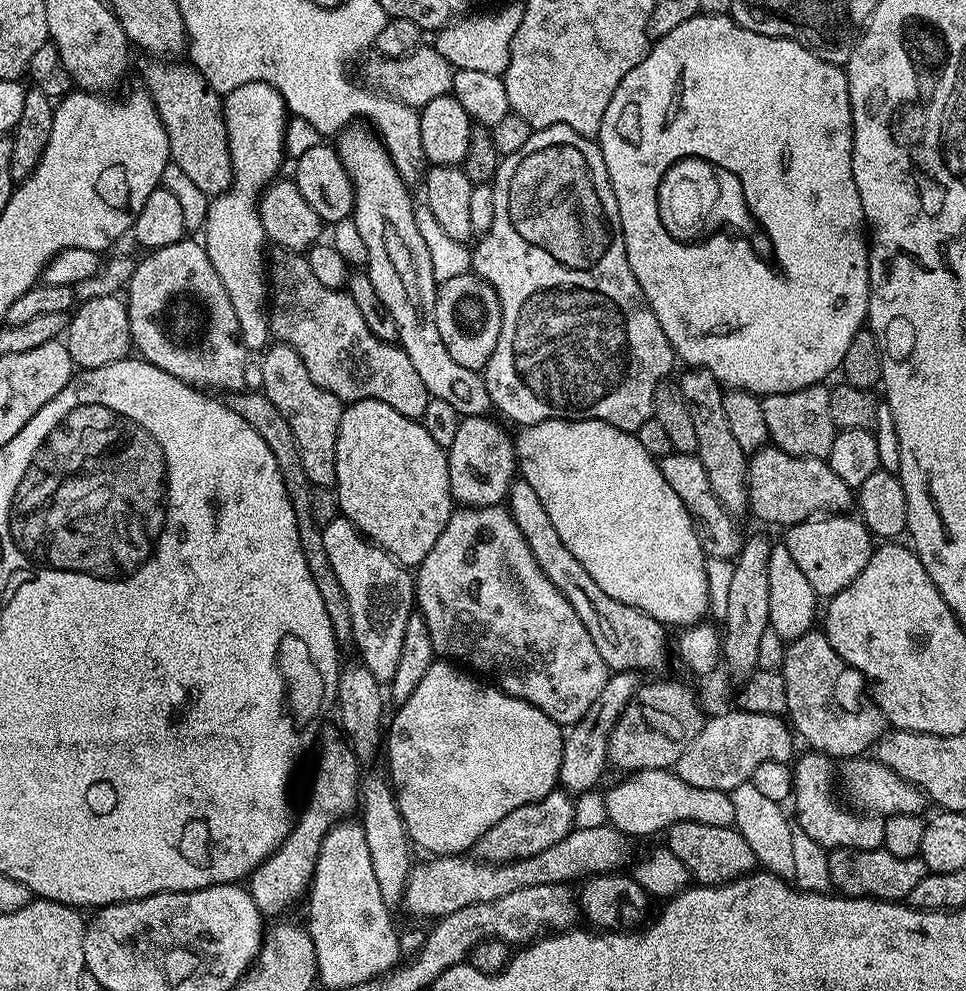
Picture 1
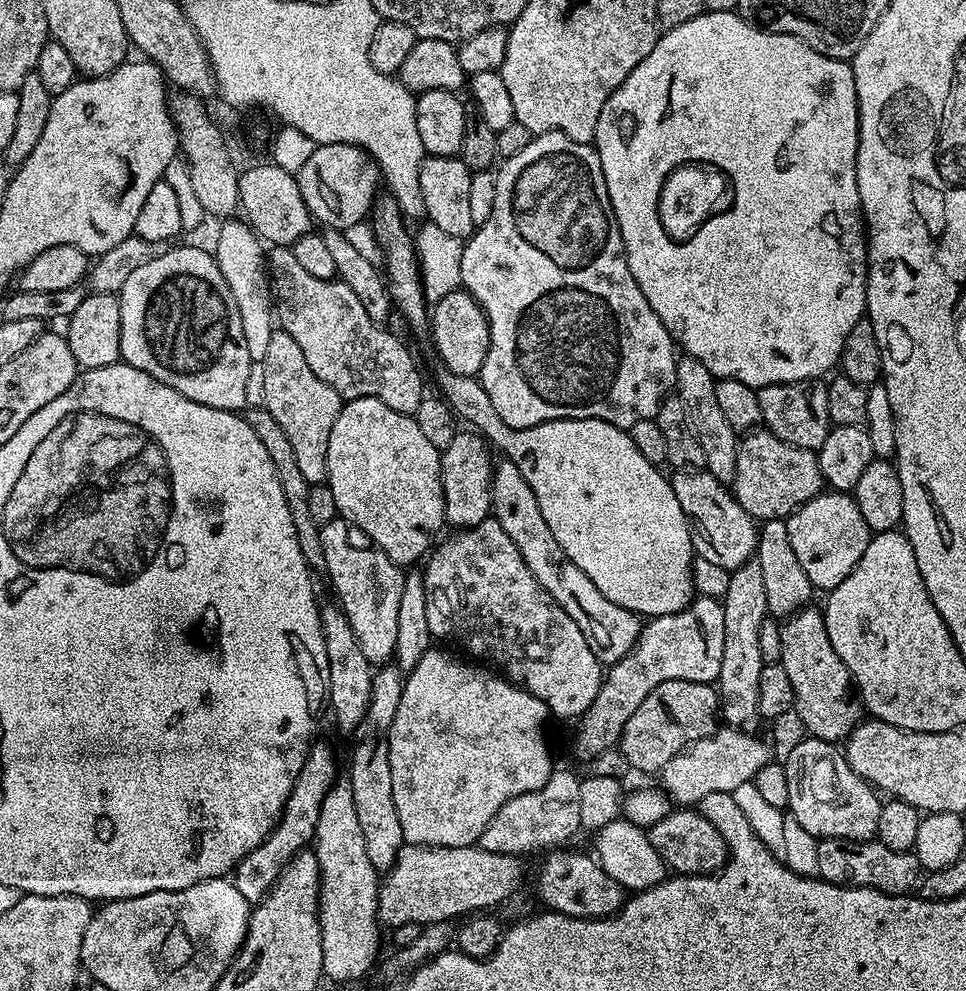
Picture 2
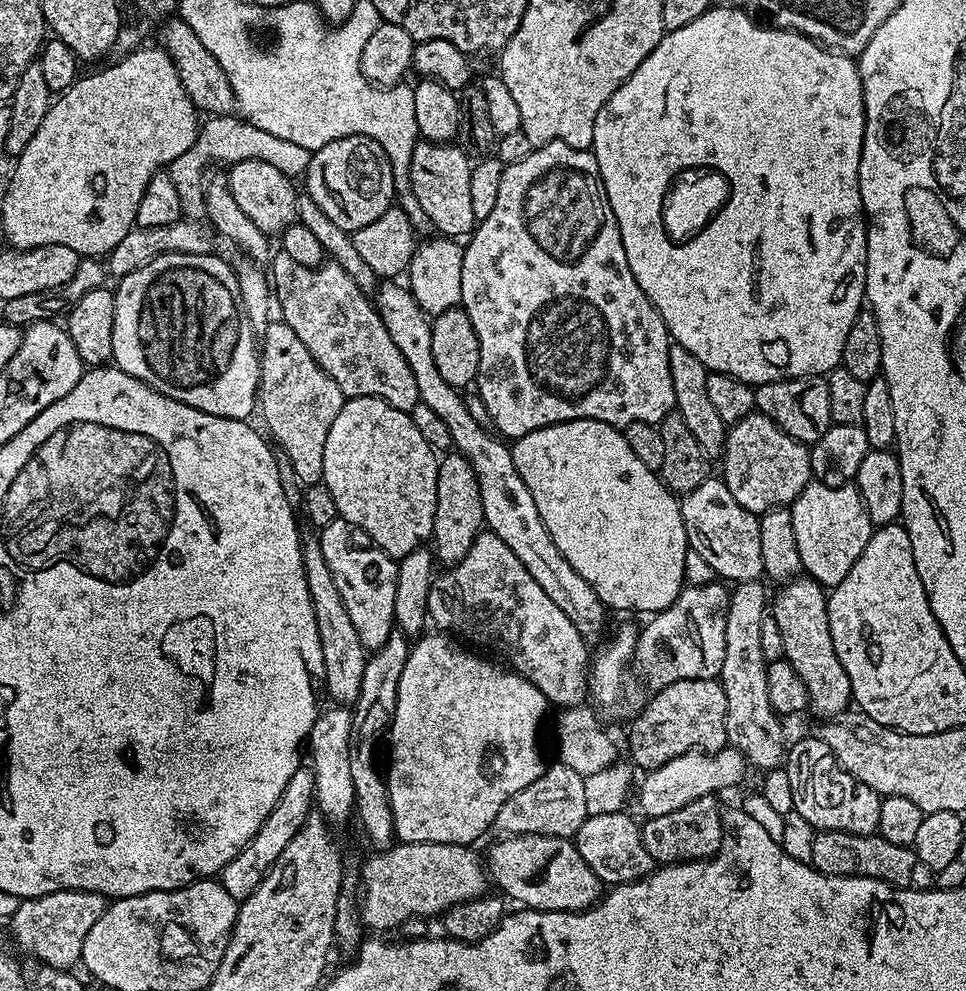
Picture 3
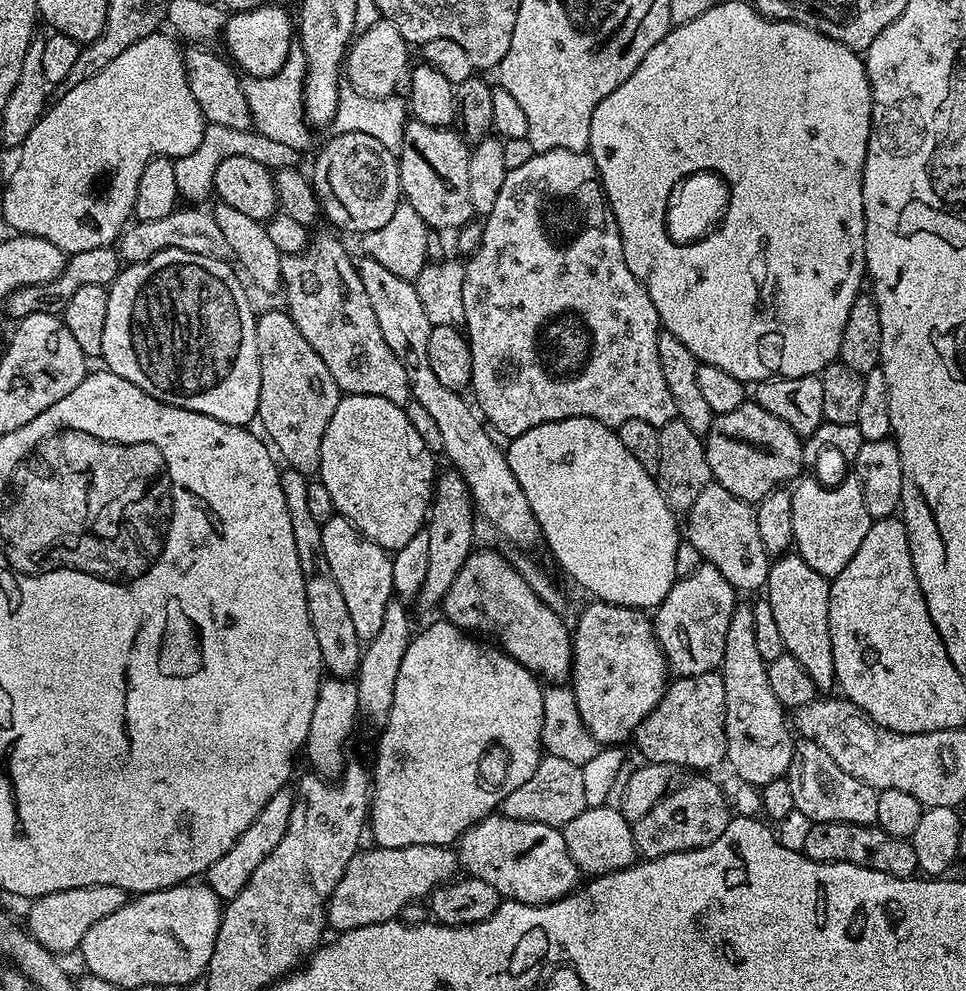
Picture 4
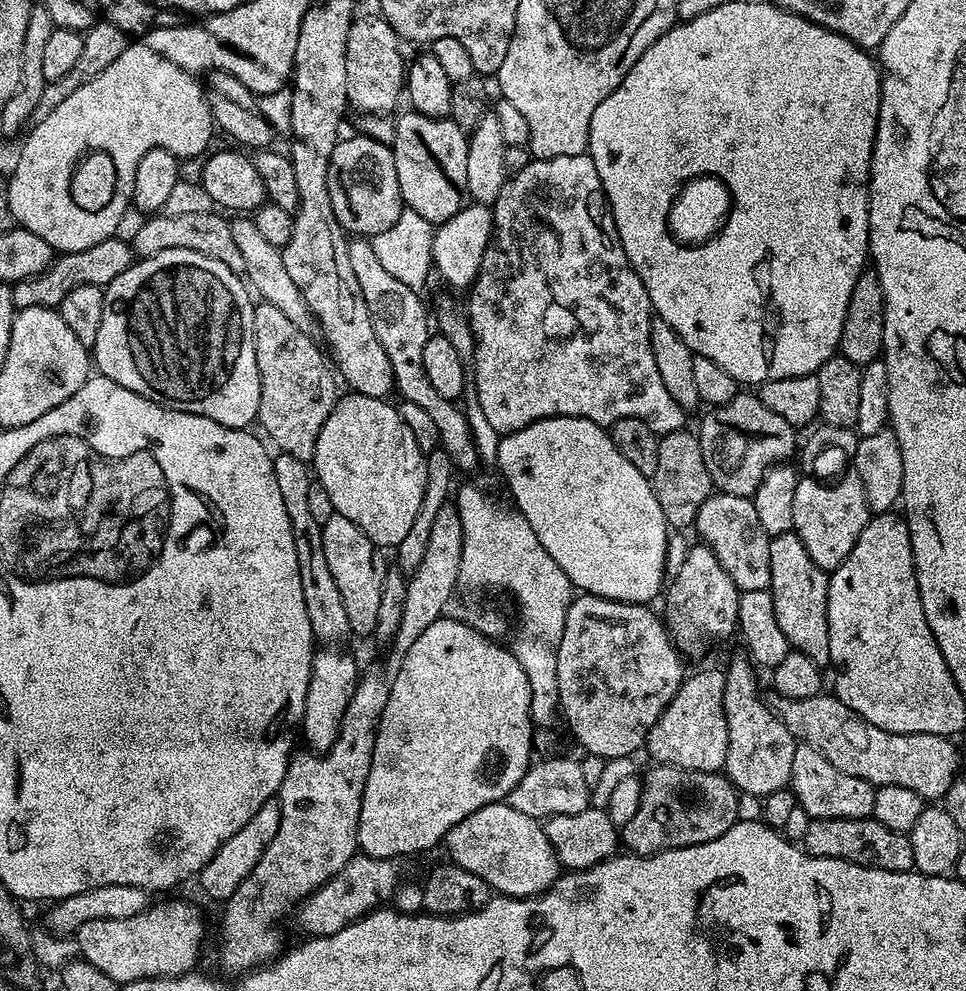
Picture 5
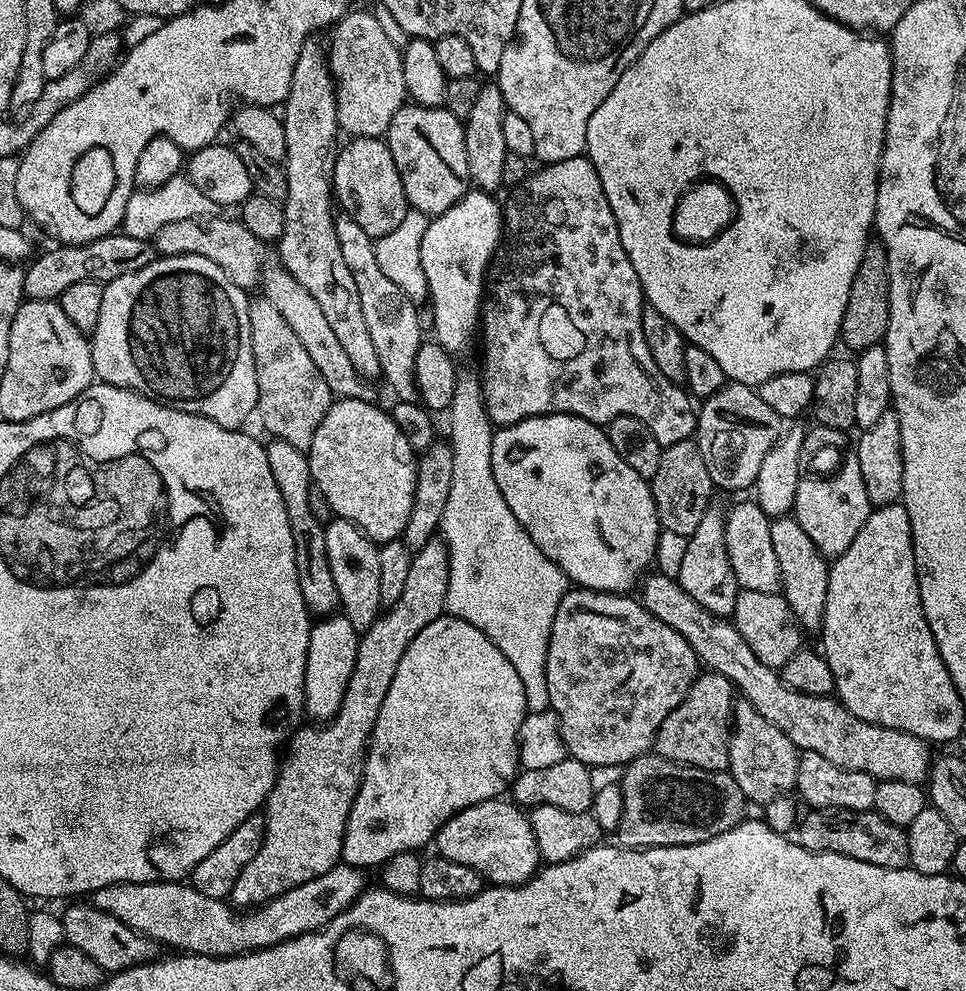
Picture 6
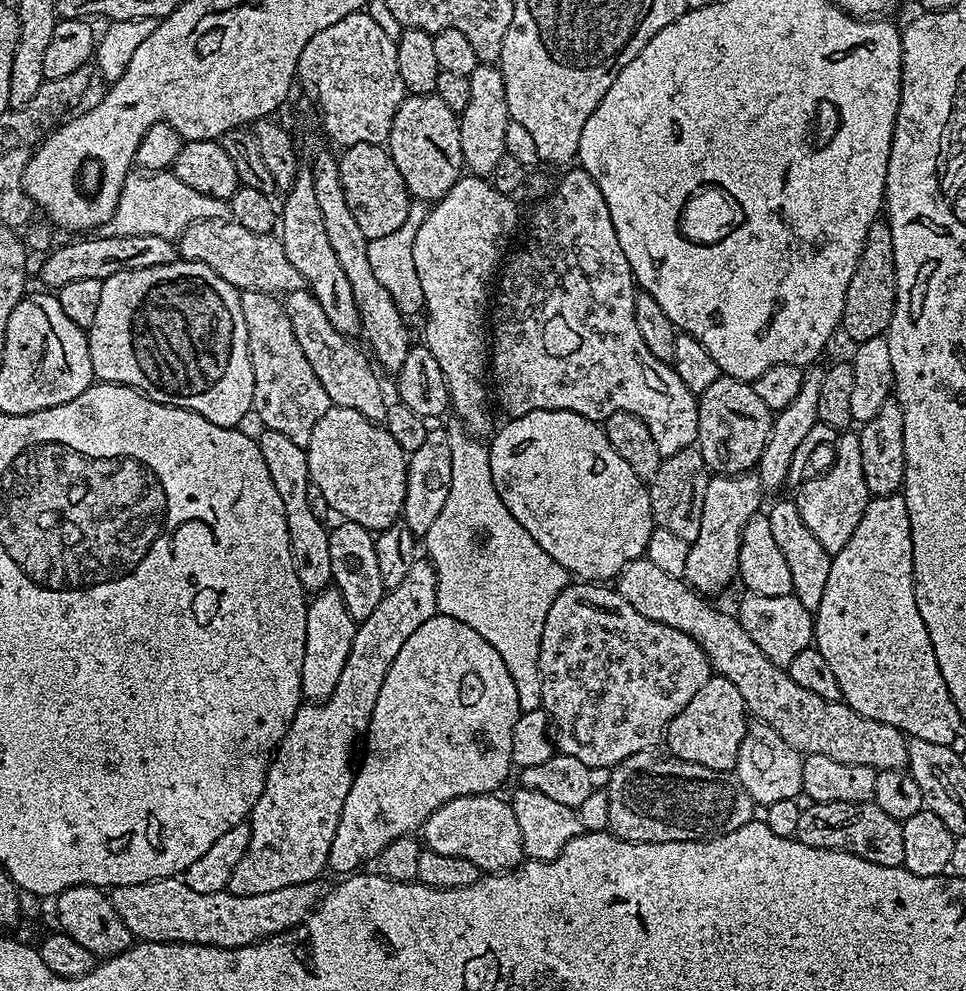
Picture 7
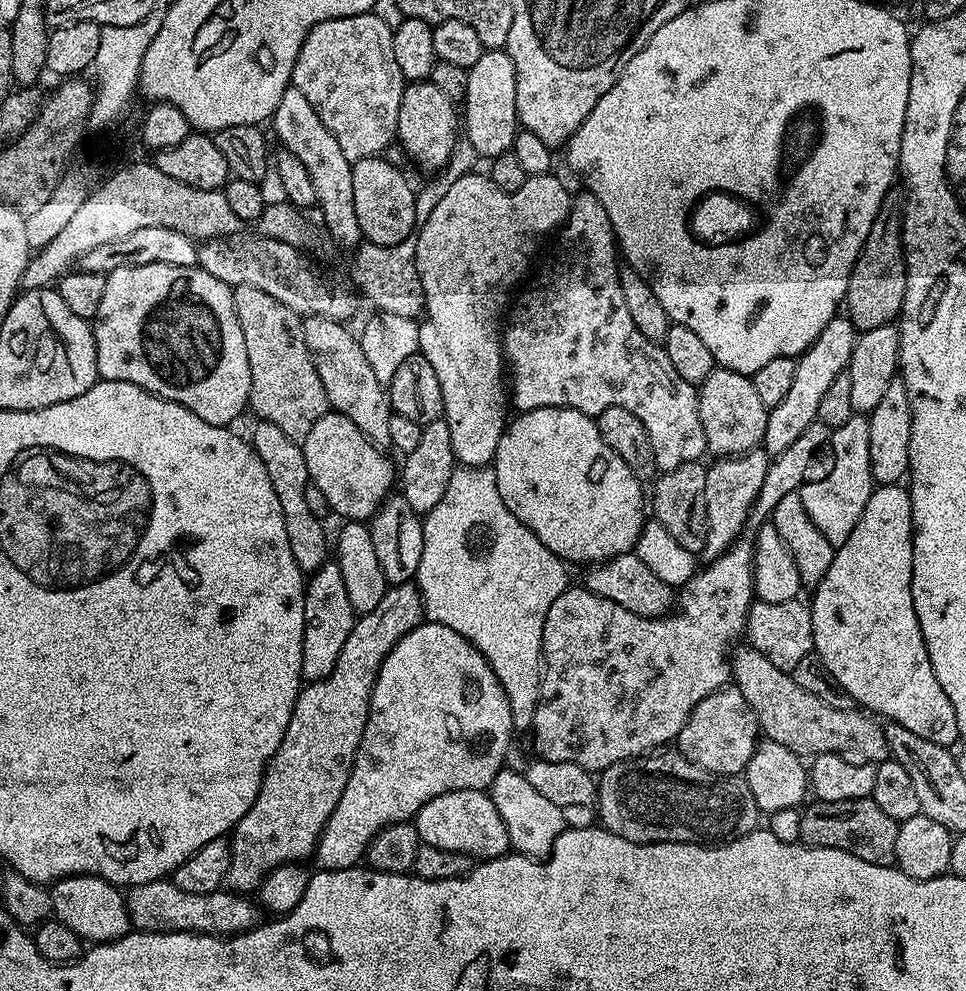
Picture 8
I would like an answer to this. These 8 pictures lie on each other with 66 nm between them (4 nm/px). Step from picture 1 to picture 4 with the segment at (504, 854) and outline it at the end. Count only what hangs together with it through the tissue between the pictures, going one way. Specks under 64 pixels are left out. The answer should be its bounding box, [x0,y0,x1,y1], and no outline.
[502,755,588,829]

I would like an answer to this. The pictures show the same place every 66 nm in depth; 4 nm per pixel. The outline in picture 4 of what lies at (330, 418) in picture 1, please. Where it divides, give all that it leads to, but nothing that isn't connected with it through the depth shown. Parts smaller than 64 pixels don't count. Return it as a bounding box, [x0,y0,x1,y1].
[256,308,341,474]

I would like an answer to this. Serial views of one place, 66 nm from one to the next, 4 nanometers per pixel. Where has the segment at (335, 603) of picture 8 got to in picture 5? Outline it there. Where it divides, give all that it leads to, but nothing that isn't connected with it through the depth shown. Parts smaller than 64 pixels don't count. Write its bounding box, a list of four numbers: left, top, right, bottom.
[299,646,358,754]

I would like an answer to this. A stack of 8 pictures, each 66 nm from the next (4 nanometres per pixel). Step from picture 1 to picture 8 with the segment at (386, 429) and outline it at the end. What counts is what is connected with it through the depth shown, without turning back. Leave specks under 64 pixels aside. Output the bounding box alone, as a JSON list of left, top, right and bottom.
[302,410,397,521]

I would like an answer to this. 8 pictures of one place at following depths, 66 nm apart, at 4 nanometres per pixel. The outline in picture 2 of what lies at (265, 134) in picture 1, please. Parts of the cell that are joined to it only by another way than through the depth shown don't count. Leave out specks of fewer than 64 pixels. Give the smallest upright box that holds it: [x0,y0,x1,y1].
[214,218,274,366]

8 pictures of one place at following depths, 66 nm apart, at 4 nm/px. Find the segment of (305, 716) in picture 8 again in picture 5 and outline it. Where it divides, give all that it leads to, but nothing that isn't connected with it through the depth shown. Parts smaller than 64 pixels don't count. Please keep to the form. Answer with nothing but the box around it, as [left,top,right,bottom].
[220,506,462,974]

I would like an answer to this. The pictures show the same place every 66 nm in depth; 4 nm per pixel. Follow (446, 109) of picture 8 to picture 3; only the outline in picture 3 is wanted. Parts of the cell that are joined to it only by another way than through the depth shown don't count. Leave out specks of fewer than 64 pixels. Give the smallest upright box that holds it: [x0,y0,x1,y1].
[410,143,476,238]

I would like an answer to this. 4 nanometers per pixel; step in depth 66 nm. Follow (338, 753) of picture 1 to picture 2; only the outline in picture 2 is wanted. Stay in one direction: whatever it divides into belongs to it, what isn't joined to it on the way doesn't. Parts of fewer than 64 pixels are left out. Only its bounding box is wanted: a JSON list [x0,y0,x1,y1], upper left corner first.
[234,743,336,906]

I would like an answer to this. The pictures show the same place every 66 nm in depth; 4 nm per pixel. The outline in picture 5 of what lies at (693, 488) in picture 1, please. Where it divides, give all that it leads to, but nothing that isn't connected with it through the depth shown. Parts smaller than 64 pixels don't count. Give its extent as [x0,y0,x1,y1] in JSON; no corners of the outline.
[694,491,770,592]

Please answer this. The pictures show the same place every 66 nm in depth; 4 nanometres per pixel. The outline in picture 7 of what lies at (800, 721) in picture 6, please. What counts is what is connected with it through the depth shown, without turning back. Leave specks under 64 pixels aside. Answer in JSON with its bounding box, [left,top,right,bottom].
[614,558,908,772]

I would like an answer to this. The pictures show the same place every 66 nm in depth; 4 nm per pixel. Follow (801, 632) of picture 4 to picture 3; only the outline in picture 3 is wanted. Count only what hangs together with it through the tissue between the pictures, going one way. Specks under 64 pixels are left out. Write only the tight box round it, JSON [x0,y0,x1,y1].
[770,578,853,718]

